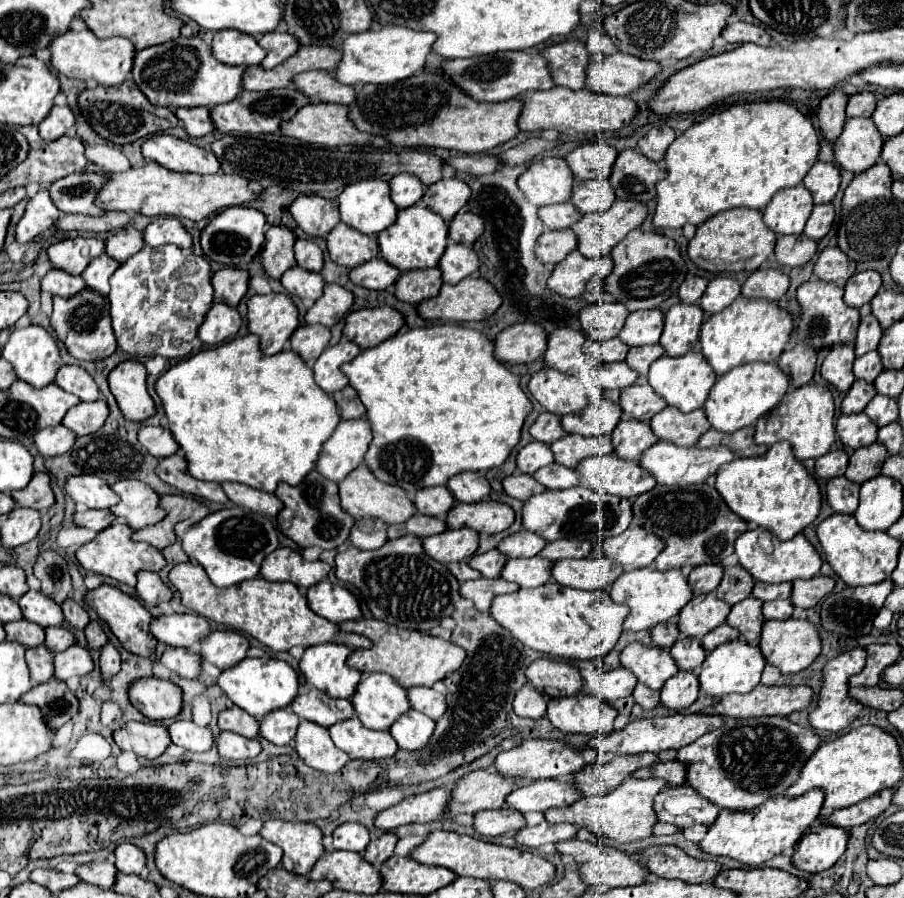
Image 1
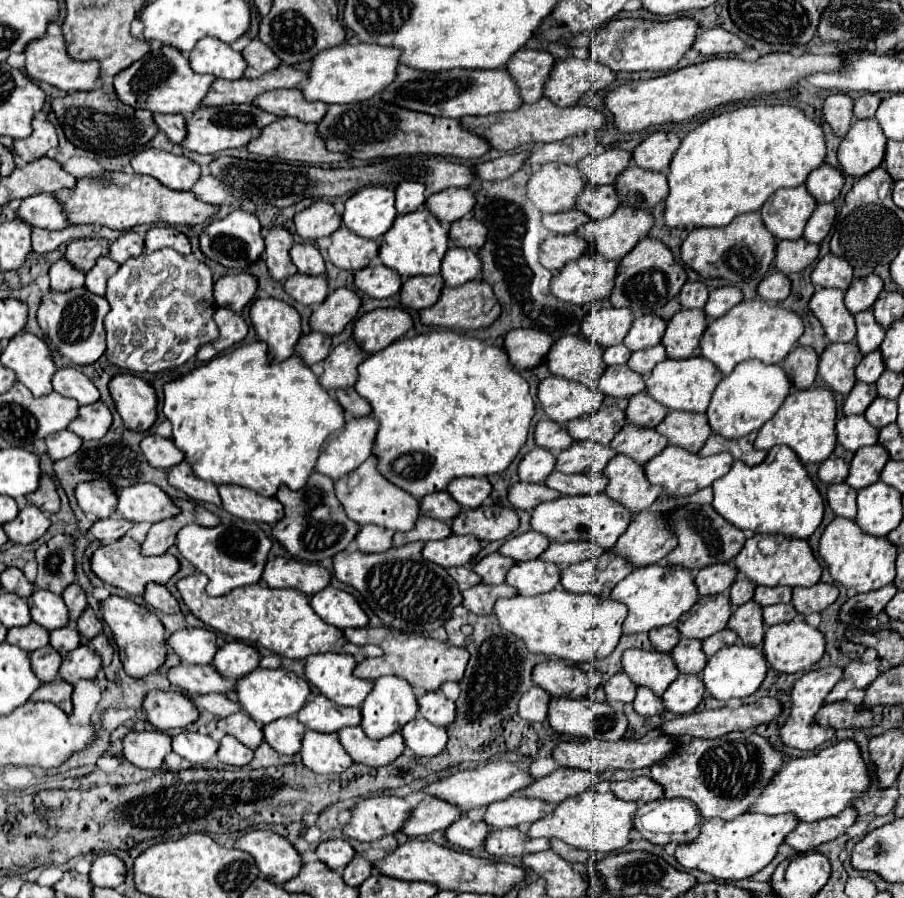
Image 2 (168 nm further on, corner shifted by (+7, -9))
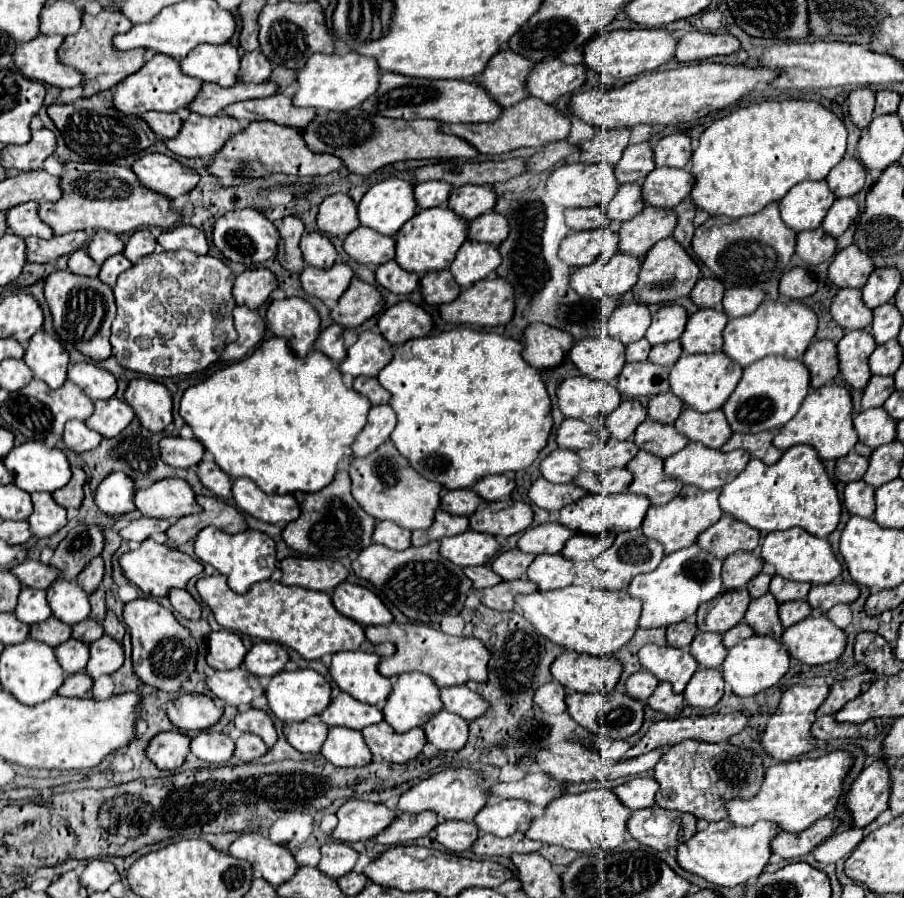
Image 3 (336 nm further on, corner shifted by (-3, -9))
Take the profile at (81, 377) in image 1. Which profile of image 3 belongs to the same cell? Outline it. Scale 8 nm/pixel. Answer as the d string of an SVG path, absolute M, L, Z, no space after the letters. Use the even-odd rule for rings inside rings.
M78 362L68 368L72 380L90 400L108 400L116 392L116 380L110 372L94 366L92 362Z

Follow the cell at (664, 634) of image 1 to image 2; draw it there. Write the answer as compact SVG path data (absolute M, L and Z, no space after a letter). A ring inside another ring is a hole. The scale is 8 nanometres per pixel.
M662 626L650 630L650 642L658 652L672 652L680 640L680 632L676 626Z

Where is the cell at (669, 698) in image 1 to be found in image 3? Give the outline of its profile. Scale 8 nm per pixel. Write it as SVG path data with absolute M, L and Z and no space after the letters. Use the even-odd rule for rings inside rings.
M698 668L696 674L690 678L684 700L692 708L712 708L724 694L724 678L718 668Z

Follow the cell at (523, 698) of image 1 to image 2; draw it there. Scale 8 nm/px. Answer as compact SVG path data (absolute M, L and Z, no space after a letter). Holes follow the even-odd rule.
M532 686L526 694L522 694L518 704L518 714L530 722L542 722L548 716L548 702L551 696L540 686Z

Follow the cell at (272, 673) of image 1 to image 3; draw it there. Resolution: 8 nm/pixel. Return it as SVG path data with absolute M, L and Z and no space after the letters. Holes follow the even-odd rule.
M314 670L278 672L266 686L266 698L268 708L276 718L280 718L282 722L300 722L318 716L330 704L330 684Z

